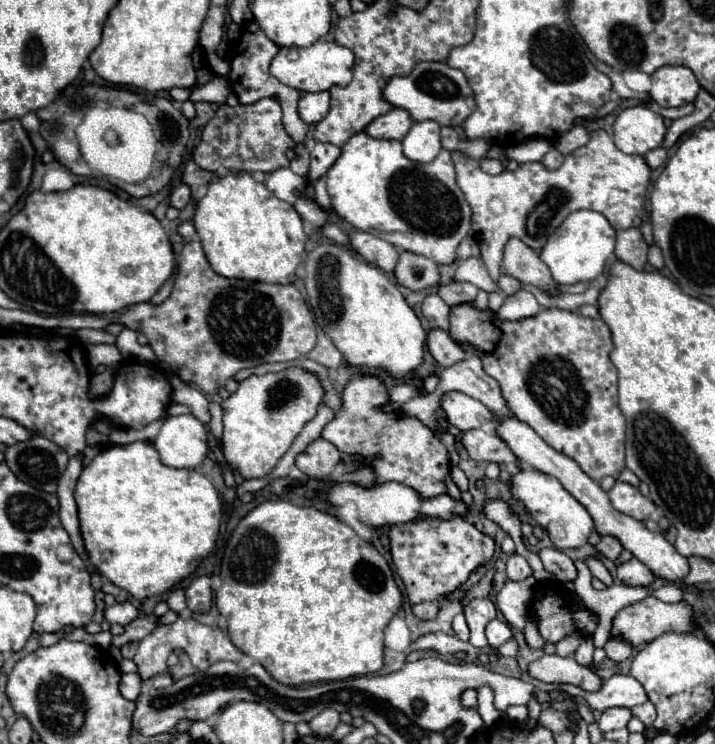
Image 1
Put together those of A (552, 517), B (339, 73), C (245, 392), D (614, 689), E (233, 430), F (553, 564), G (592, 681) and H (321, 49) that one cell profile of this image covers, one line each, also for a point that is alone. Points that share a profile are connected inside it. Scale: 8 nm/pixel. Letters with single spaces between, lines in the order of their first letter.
A
B H
C E
D
F
G

